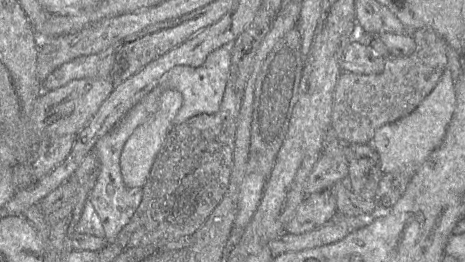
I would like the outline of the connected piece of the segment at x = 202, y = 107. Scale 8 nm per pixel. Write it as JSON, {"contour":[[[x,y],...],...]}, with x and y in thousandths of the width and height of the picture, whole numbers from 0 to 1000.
{"contour":[[[501,160],[456,195],[428,256],[378,248],[340,309],[342,344],[374,340],[394,370],[394,393],[376,443],[370,485],[385,477],[426,435],[458,435],[471,424],[497,275]]]}

